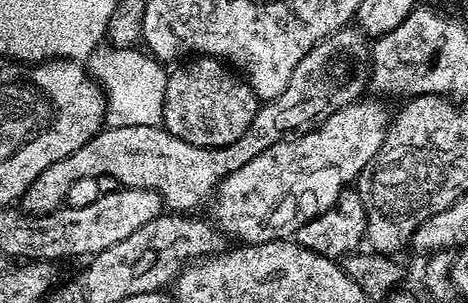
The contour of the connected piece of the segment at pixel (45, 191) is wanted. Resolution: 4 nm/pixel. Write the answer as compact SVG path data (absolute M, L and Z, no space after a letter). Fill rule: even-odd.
M348 25L335 31L329 37L322 39L312 51L305 53L305 57L301 57L301 65L297 65L297 69L293 69L293 77L289 77L289 85L285 85L285 93L281 93L281 97L264 102L260 106L259 112L253 117L253 125L249 125L249 129L245 129L245 133L241 133L241 137L237 137L237 141L233 141L233 145L225 145L224 147L202 147L201 145L189 145L189 141L181 141L181 137L173 137L173 133L169 133L162 126L150 127L149 125L129 125L128 127L113 127L110 125L104 126L103 130L96 133L92 139L85 141L85 145L81 145L81 149L77 149L73 153L69 153L65 157L61 157L61 161L53 161L53 165L49 165L49 169L45 169L34 179L29 185L29 189L24 193L21 200L21 207L28 215L48 215L54 211L58 211L60 207L64 206L67 201L67 194L69 188L72 187L76 181L81 181L84 177L93 177L100 179L102 175L105 177L117 177L117 181L124 187L140 187L141 189L153 189L163 196L164 204L172 212L175 213L191 213L196 209L198 203L206 204L208 200L215 194L215 190L219 188L221 183L225 181L231 173L237 173L237 169L241 169L241 165L245 165L249 161L253 161L253 157L257 157L257 153L261 153L265 149L269 149L280 139L284 138L288 133L298 132L300 129L306 128L308 125L318 124L324 119L328 119L333 113L337 113L341 107L348 107L351 103L360 102L364 98L363 90L368 90L371 81L371 48L372 44L369 42L368 36L364 35L362 31L356 29L354 26Z

